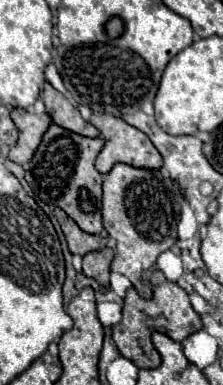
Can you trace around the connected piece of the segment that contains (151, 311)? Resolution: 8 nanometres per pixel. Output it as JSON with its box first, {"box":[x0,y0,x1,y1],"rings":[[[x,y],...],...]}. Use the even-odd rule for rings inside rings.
{"box":[112,270,202,368],"rings":[[[160,270],[152,272],[150,282],[152,282],[152,292],[154,292],[150,300],[140,298],[134,288],[126,290],[122,320],[112,326],[112,340],[116,348],[120,350],[124,358],[132,360],[138,368],[156,368],[160,364],[160,356],[156,354],[156,348],[152,346],[152,340],[150,340],[154,330],[170,336],[172,340],[180,340],[180,342],[188,338],[192,332],[202,330],[200,316],[190,306],[188,294],[176,282],[168,282]]]}

